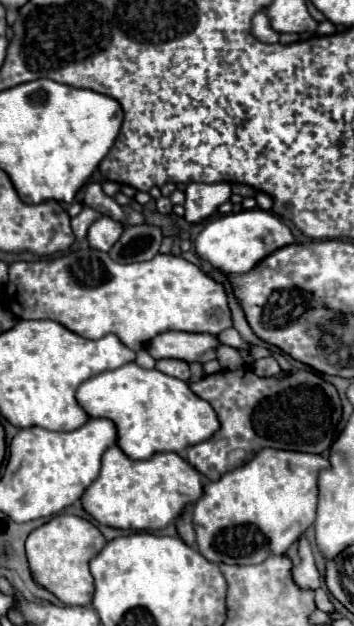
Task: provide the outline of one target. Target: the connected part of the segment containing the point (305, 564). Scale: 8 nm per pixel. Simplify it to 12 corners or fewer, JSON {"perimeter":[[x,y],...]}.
{"perimeter":[[300,537],[300,565],[294,567],[294,581],[300,587],[318,589],[322,575],[306,537]]}

